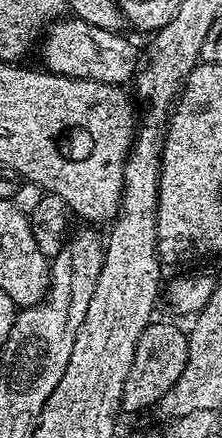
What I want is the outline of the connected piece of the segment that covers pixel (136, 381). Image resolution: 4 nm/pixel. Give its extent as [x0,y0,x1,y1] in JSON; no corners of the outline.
[121,321,188,415]

